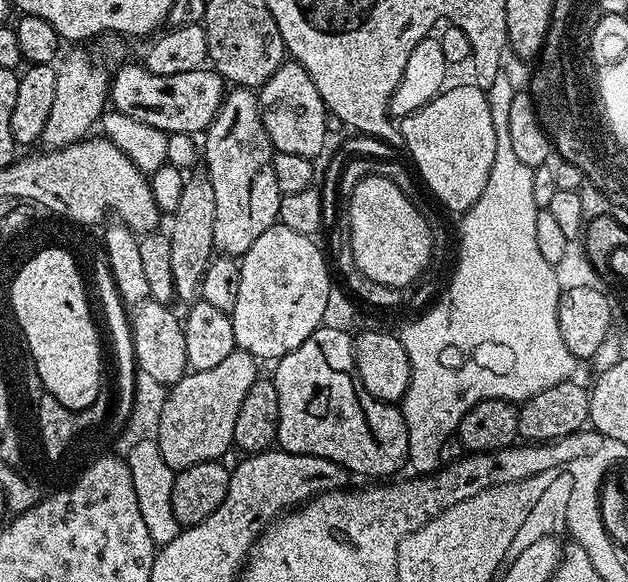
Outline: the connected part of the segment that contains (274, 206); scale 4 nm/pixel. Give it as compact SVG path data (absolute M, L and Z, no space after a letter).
M232 87L206 130L201 156L207 160L205 175L217 198L217 222L213 242L224 256L242 258L279 219L279 179L275 173L275 149L261 118L259 97L250 88Z

